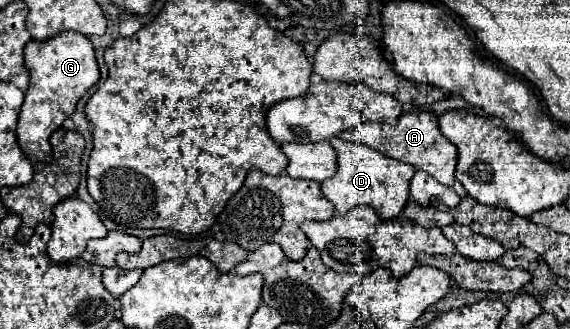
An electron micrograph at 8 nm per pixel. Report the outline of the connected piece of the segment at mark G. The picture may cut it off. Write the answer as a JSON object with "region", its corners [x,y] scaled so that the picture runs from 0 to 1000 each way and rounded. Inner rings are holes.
{"region":[[[112,100],[81,125],[53,125],[42,143],[42,191],[53,216],[53,264],[42,289],[32,356],[28,422],[53,489],[91,489],[88,410],[119,362],[144,289],[172,252],[175,210],[165,173],[165,143],[144,100]]]}

